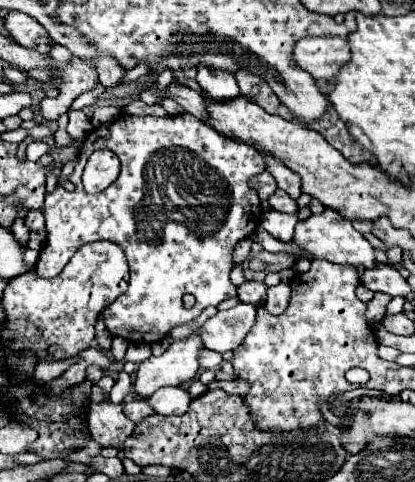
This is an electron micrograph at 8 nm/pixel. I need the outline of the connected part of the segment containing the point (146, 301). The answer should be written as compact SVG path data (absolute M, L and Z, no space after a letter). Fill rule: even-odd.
M120 116L86 136L78 164L68 178L74 184L74 190L56 186L56 190L46 196L46 244L40 250L34 272L42 278L54 278L62 272L72 254L86 242L110 240L118 244L128 258L130 286L122 296L104 308L102 316L106 328L112 336L122 336L136 344L160 342L172 328L196 320L206 306L218 306L222 300L236 296L238 288L230 282L230 270L234 266L232 254L236 244L242 238L252 236L260 224L260 198L250 186L250 180L252 176L262 174L264 166L266 162L258 156L258 152L216 132L212 126L202 124L194 116ZM98 148L108 148L120 158L120 176L106 190L86 194L80 182L82 168L86 158ZM186 292L196 296L196 306L192 310L182 306L182 296Z

